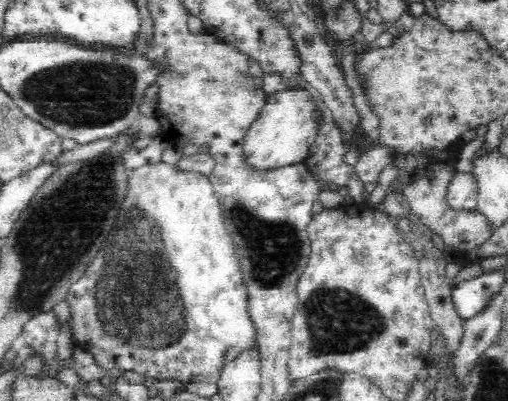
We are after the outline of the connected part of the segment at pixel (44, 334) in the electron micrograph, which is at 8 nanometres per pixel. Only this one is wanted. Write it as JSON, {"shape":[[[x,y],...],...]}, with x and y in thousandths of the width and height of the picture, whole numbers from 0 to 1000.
{"shape":[[[104,778],[81,781],[61,793],[43,820],[41,838],[49,840],[49,865],[59,868],[67,885],[77,885],[85,908],[87,938],[94,930],[112,893],[112,845],[118,825],[118,808]]]}

